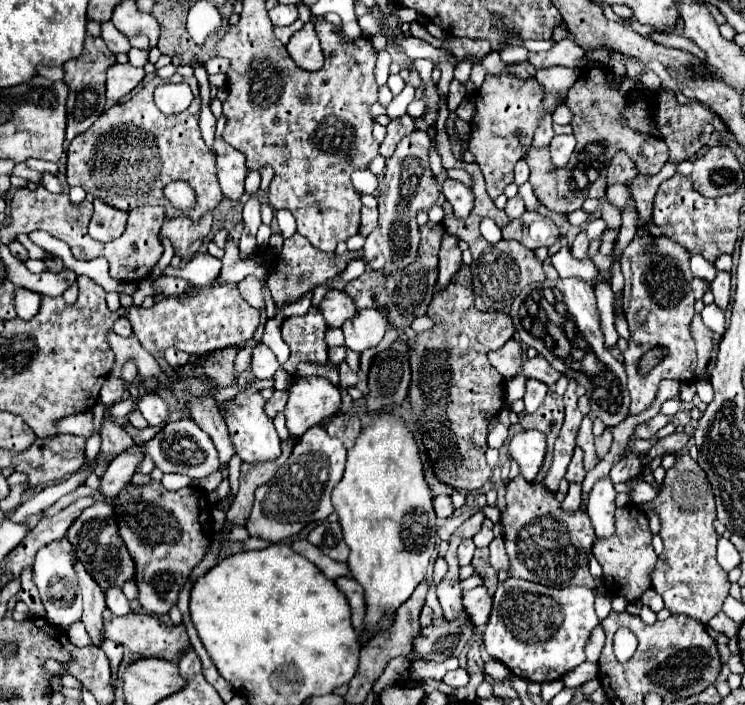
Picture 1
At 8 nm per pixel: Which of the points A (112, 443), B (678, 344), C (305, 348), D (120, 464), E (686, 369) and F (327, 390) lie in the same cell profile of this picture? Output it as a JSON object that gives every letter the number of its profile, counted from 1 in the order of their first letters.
{"A":1,"B":2,"C":3,"D":4,"E":2,"F":5}

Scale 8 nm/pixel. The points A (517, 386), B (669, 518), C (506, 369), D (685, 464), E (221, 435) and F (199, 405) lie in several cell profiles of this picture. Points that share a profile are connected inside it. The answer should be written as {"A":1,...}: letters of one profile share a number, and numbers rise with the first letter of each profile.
{"A":1,"B":2,"C":3,"D":2,"E":4,"F":4}

